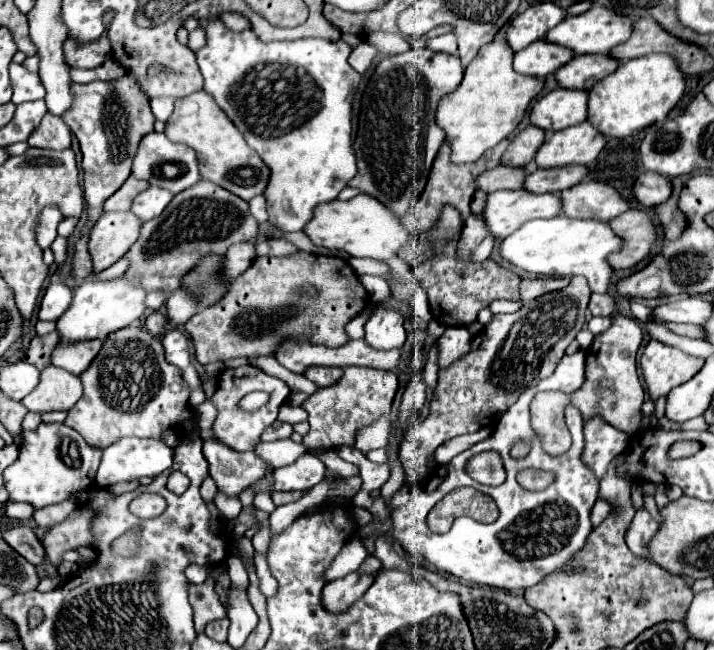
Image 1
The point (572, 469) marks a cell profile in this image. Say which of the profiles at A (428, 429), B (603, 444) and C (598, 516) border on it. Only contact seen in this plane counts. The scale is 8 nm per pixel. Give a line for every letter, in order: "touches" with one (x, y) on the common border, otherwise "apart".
A: touches (530, 387)
B: touches (581, 453)
C: touches (590, 512)

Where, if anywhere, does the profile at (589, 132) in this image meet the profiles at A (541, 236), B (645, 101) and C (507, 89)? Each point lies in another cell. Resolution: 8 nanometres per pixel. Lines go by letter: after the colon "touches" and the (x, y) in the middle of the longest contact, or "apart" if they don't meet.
A: apart
B: touches (597, 128)
C: apart

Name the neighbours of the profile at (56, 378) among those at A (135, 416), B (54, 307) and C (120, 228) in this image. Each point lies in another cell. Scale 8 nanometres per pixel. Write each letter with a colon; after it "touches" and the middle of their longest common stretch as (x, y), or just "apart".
A: touches (82, 393)
B: apart
C: apart

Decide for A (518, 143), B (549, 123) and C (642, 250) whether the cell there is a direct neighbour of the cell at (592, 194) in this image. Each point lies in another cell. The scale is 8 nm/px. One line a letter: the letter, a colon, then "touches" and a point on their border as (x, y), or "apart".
A: apart
B: apart
C: touches (619, 215)

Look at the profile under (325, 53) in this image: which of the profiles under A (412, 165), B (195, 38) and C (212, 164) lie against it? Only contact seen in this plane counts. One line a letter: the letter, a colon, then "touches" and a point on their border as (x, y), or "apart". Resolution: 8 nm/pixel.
A: touches (355, 160)
B: touches (205, 42)
C: touches (242, 135)

